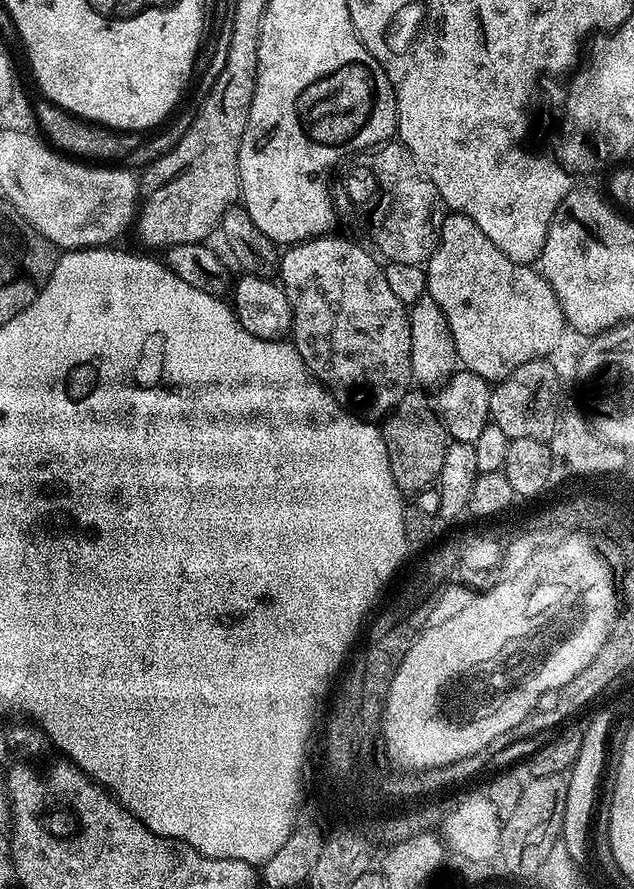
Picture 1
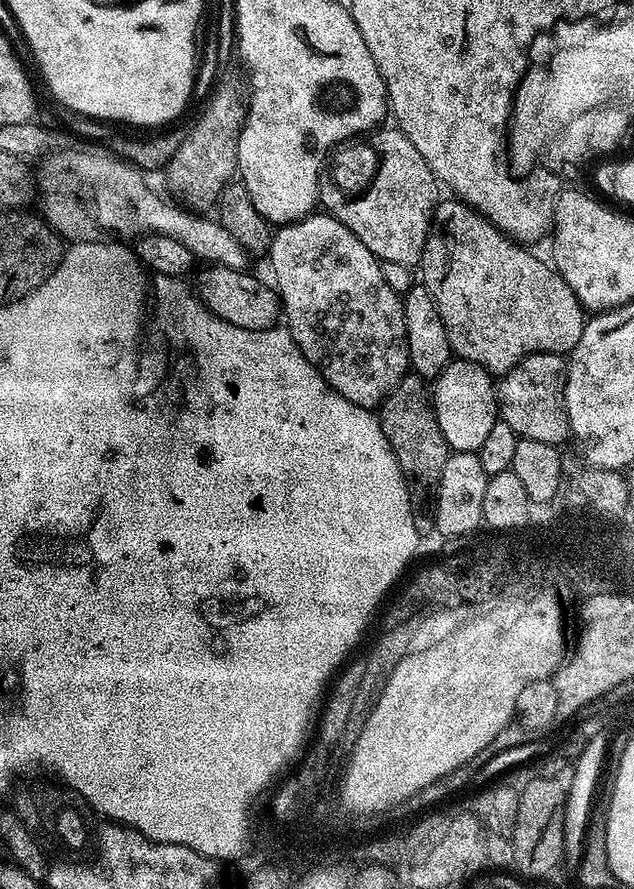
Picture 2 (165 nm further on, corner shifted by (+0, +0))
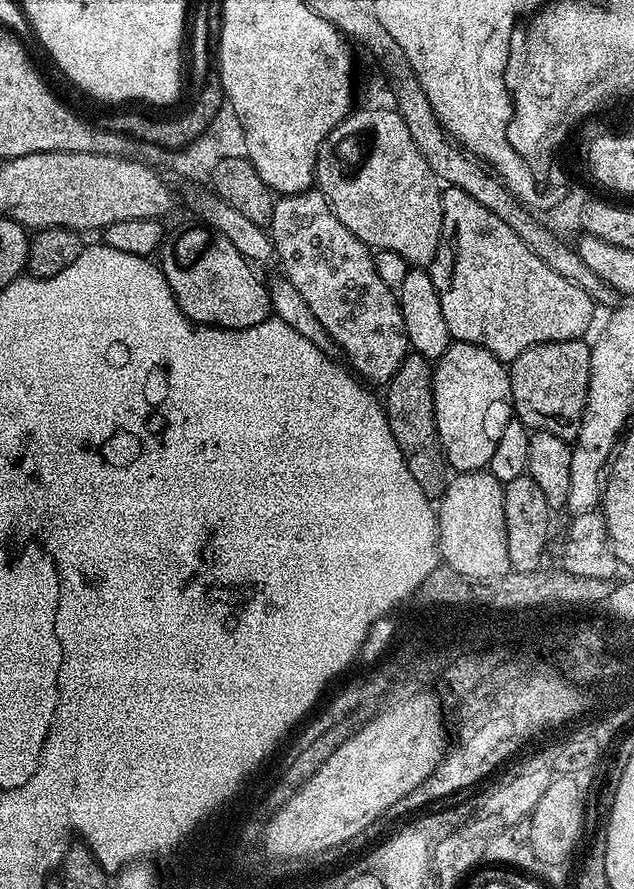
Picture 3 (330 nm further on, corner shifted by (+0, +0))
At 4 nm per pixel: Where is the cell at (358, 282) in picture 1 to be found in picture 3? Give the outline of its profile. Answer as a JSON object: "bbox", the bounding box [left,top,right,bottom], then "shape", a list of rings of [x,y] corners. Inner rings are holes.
{"bbox":[270,190,410,386],"shape":[[[318,190],[299,192],[293,196],[280,196],[274,206],[270,235],[275,259],[277,261],[280,259],[280,264],[284,267],[283,279],[289,280],[294,290],[302,294],[306,306],[310,306],[314,318],[322,322],[326,334],[334,338],[342,356],[344,352],[343,359],[350,365],[351,371],[361,381],[373,380],[380,386],[387,385],[410,349],[397,293],[390,286],[386,286],[382,278],[378,278],[373,249],[363,244],[354,234],[350,234],[350,230],[346,230],[342,222],[338,222],[328,200]]]}

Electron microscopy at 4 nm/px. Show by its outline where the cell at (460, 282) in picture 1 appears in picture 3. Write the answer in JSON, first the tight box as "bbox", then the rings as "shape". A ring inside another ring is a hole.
{"bbox":[430,189,594,362],"shape":[[[443,189],[442,234],[430,271],[453,341],[482,346],[505,362],[516,360],[518,354],[535,344],[581,339],[592,324],[594,305],[590,294],[574,286],[574,282],[566,282],[562,274],[554,274],[554,270],[550,270],[550,266],[546,266],[546,262],[542,262],[506,222],[502,222],[502,218],[486,210],[482,202],[474,202],[466,190]]]}

